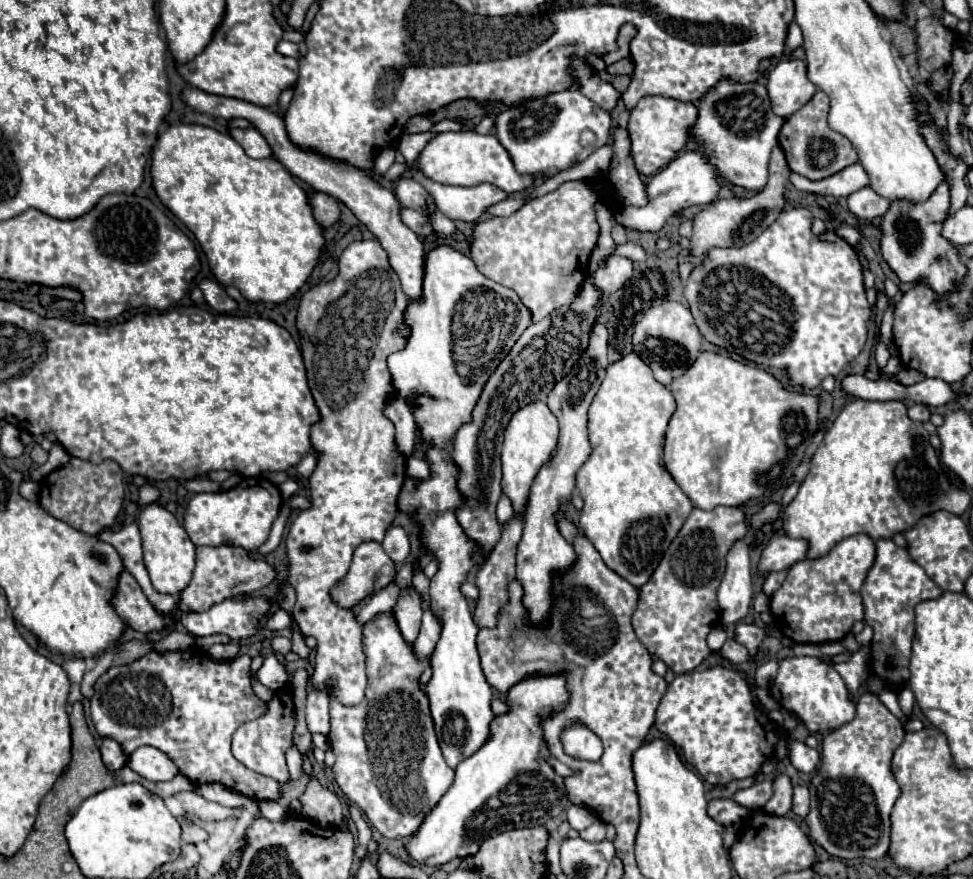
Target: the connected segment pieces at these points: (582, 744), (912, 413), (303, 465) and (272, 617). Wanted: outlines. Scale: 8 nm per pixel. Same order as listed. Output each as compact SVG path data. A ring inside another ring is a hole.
M570 726L562 734L566 754L582 760L598 760L602 756L600 738L584 726Z
M912 404L912 406L908 408L908 416L910 416L912 420L926 422L926 420L930 420L930 410L928 410L926 406L922 406L922 404Z
M306 454L306 456L298 462L296 470L298 470L300 476L310 476L312 470L314 470L314 466L316 466L316 456L314 456L314 454Z
M278 610L278 612L266 616L266 628L268 630L284 630L288 626L290 626L290 616L284 610Z

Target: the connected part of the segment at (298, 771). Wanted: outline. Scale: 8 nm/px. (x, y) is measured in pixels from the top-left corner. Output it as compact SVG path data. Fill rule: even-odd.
M292 746L288 752L286 752L286 762L288 762L288 770L290 770L290 778L292 780L298 780L304 776L304 770L302 770L302 756L298 752L296 746Z

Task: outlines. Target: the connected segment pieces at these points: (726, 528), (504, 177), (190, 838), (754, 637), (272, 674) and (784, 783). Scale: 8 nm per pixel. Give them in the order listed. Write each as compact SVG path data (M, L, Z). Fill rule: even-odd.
M694 508L650 580L640 588L638 606L632 614L634 632L646 650L660 658L674 674L692 672L712 654L706 646L706 636L720 618L716 590L724 576L724 558L732 542L742 538L746 530L746 516L740 508Z
M460 130L460 132L442 132L436 138L432 138L424 150L418 156L418 170L438 182L438 184L450 184L450 186L476 186L480 182L490 182L504 192L516 194L534 184L534 176L520 176L508 156L508 152L502 148L498 138L494 134L476 134L474 130Z
M180 816L180 818L178 818L178 822L180 822L180 826L182 826L182 840L184 840L184 842L198 844L198 842L208 840L208 832L206 832L206 830L202 830L200 826L192 824L188 818Z
M740 622L740 624L736 624L736 628L734 628L734 638L736 638L742 646L746 646L750 658L756 658L758 648L760 648L762 638L764 638L764 632L762 632L762 628L758 628L758 626L754 626L754 624L742 624L742 622Z
M276 654L266 656L264 664L262 664L260 670L256 672L256 678L258 678L260 684L264 684L264 686L270 688L270 690L280 690L280 688L288 682L284 664L282 664L282 660L280 660Z
M788 776L774 778L774 796L764 804L764 812L774 816L786 816L792 808L792 784Z

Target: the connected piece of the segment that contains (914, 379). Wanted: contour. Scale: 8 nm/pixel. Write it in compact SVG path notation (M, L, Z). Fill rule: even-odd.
M904 368L899 372L897 378L900 383L906 386L910 386L923 380L924 376L920 374L920 372L918 372L917 370Z

